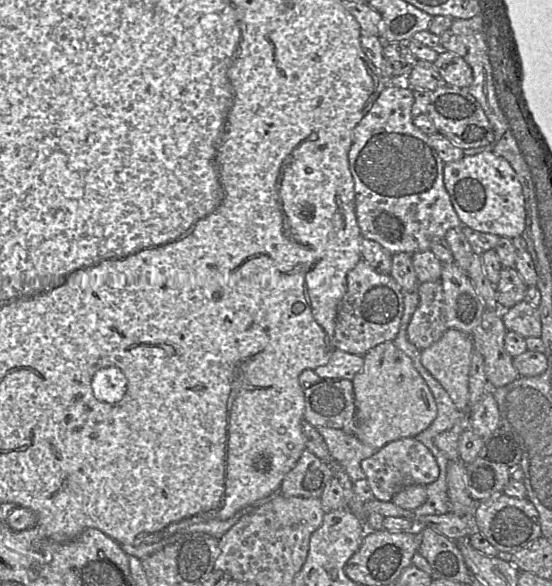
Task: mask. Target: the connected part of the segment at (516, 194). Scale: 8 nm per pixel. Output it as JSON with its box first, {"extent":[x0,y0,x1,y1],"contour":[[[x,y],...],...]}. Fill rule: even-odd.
{"extent":[445,152,526,239],"contour":[[[483,152],[445,163],[445,188],[462,226],[513,239],[525,230],[526,206],[522,185],[512,166],[501,156]]]}

